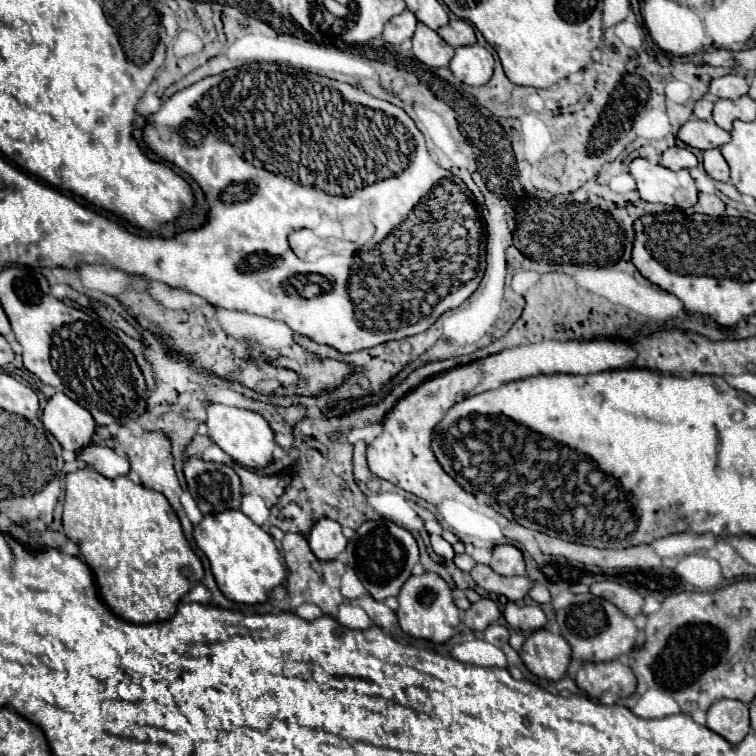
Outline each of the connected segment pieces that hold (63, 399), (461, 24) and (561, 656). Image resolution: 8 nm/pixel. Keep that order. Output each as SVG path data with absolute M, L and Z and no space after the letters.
M58 392L48 400L42 412L42 422L66 452L84 448L96 432L96 420L92 414L64 392Z
M450 20L446 26L436 30L450 46L458 48L458 46L468 46L468 44L476 44L476 36L474 36L474 26L466 20Z
M542 628L526 638L522 660L532 674L558 682L566 676L572 662L572 648L562 636Z

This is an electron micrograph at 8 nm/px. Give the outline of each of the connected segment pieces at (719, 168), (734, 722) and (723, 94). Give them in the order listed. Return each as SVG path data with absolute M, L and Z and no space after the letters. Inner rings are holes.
M718 148L704 150L702 164L704 164L704 170L706 170L714 180L720 180L720 182L728 182L728 180L730 180L728 164L726 164L726 160L724 160L724 156L720 154Z
M716 700L708 708L706 726L726 738L730 744L738 744L750 732L748 706L740 700Z
M734 74L720 76L710 82L710 92L718 98L736 100L748 92L748 82L742 76L734 76Z

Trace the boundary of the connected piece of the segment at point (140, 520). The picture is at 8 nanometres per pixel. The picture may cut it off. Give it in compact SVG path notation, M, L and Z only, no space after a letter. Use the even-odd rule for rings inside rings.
M82 468L66 476L66 492L62 506L62 524L66 536L80 544L82 558L92 568L98 592L102 600L110 606L110 610L116 616L134 624L152 624L172 618L180 598L198 582L196 576L198 572L202 572L202 564L192 552L188 540L184 538L180 520L168 500L156 490L134 484L128 476L118 476L110 480L96 470ZM182 568L194 570L192 578L184 576L180 572Z

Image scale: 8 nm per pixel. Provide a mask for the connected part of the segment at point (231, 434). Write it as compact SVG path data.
M210 404L206 412L208 412L206 426L208 426L210 438L226 454L230 454L234 462L248 466L248 468L262 470L274 460L274 448L276 448L274 432L272 432L270 424L260 414L250 412L250 410L240 410L234 406L224 406L224 404Z

